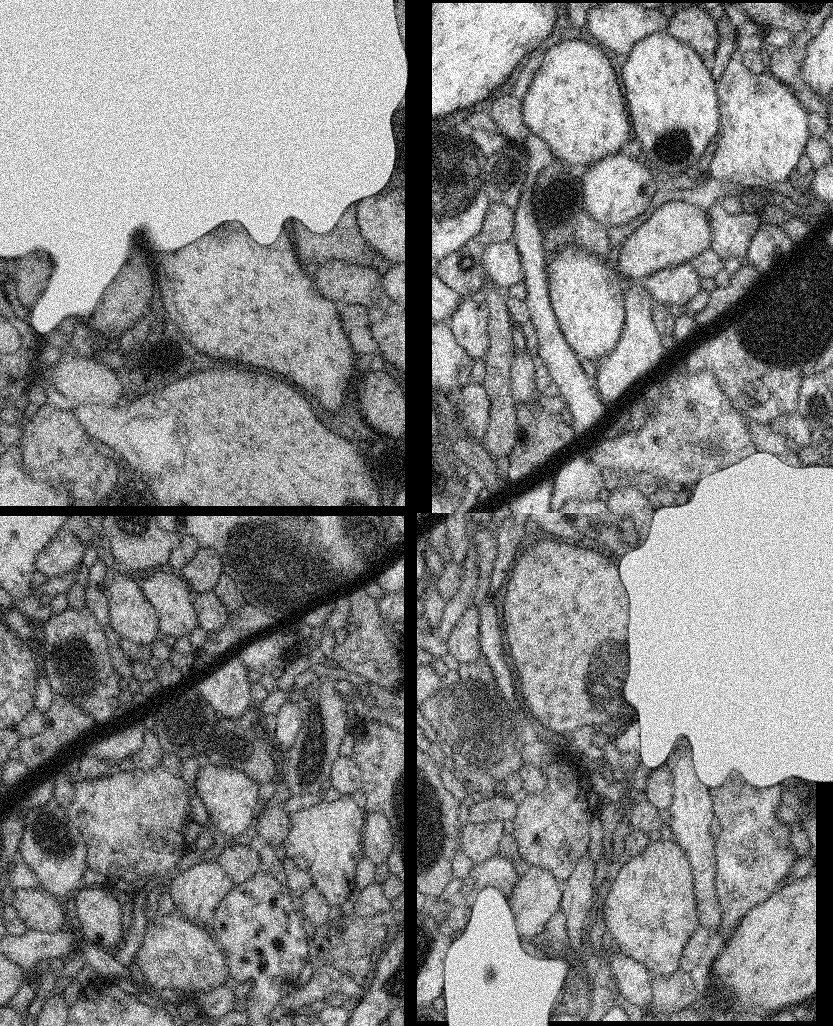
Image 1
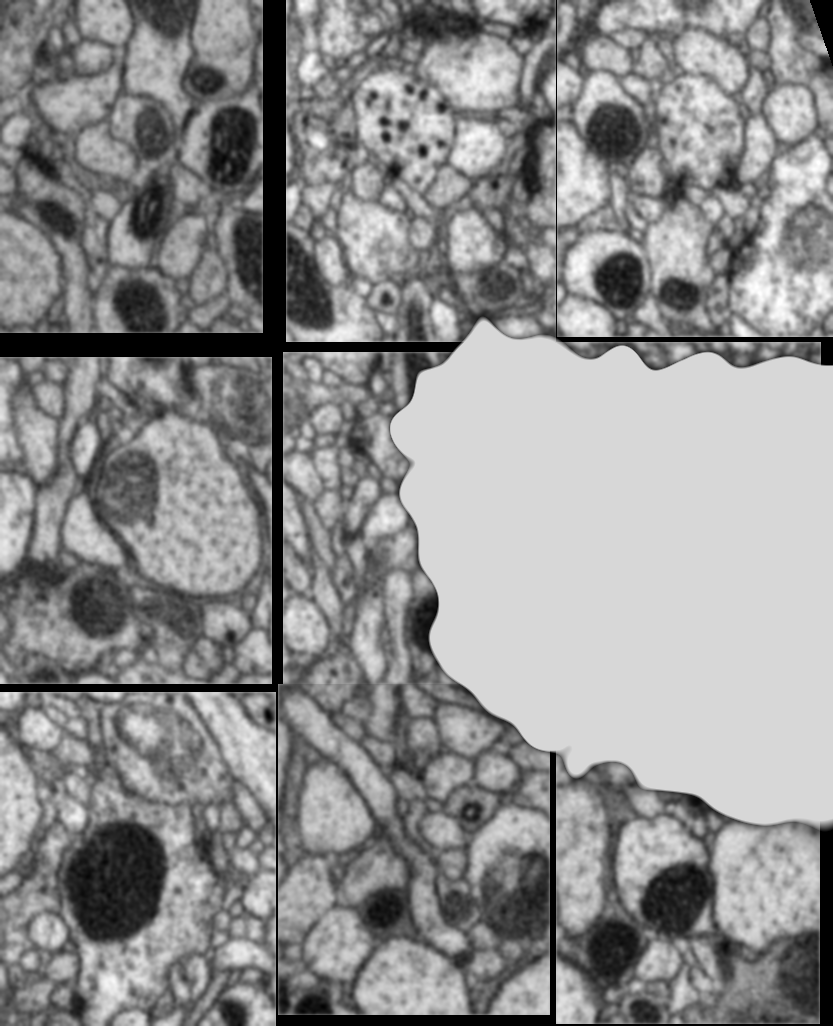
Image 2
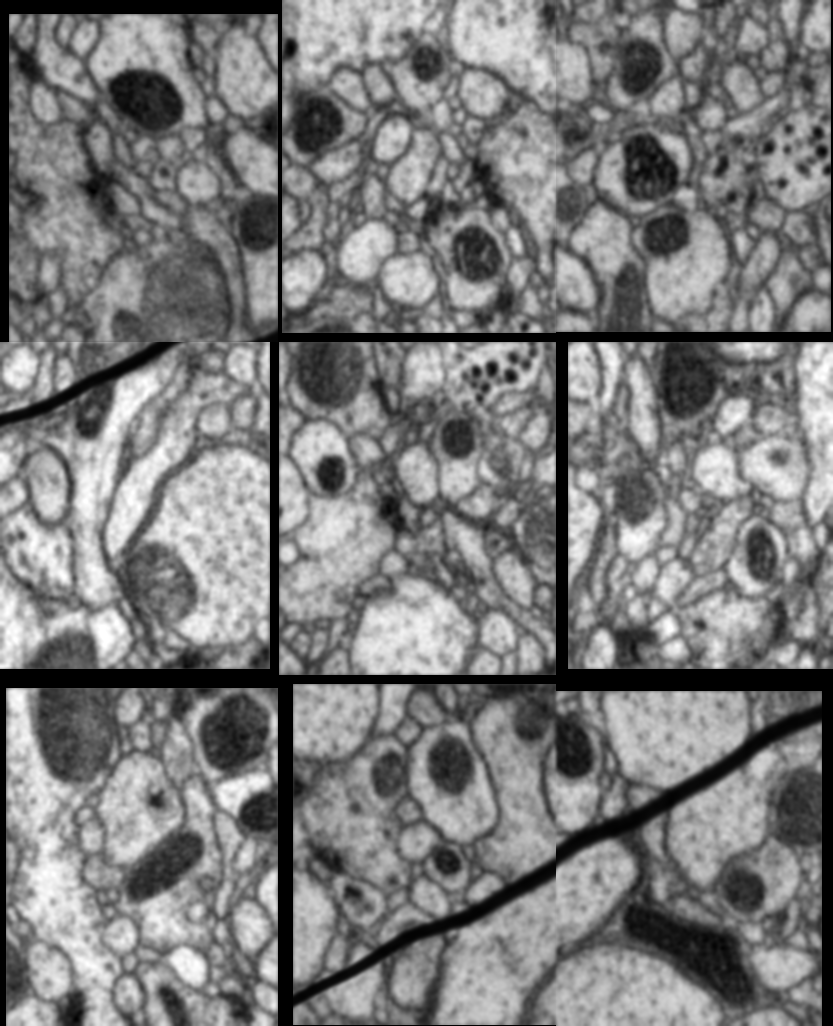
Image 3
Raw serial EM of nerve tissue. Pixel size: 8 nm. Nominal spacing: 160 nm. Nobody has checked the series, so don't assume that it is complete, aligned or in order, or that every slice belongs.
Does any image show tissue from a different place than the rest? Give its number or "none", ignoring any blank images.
none

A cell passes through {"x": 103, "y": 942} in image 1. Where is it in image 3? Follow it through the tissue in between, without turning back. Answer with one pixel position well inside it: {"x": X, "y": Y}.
{"x": 418, "y": 473}

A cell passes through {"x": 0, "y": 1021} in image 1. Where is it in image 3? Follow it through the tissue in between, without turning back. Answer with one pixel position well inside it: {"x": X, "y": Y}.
{"x": 496, "y": 632}

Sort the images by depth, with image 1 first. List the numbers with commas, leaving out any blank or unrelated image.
1, 2, 3

